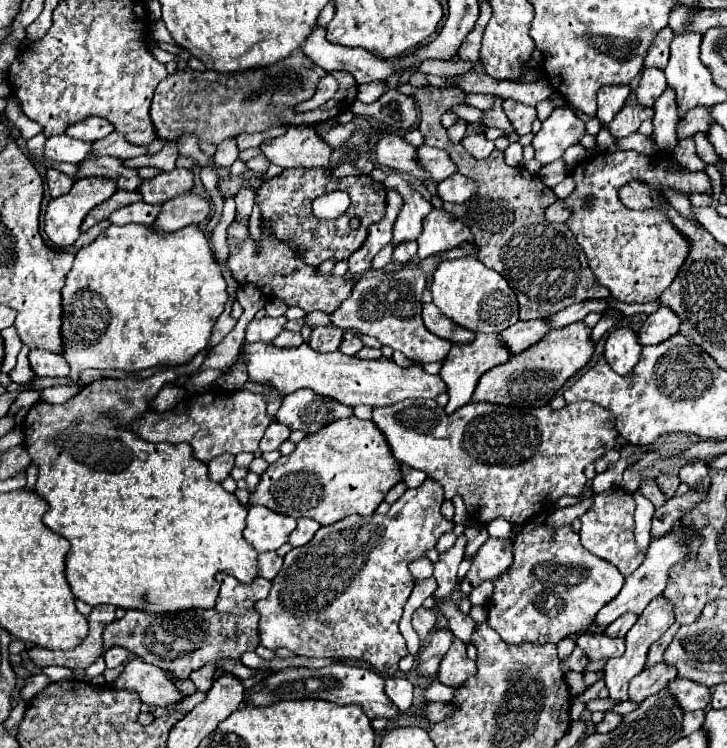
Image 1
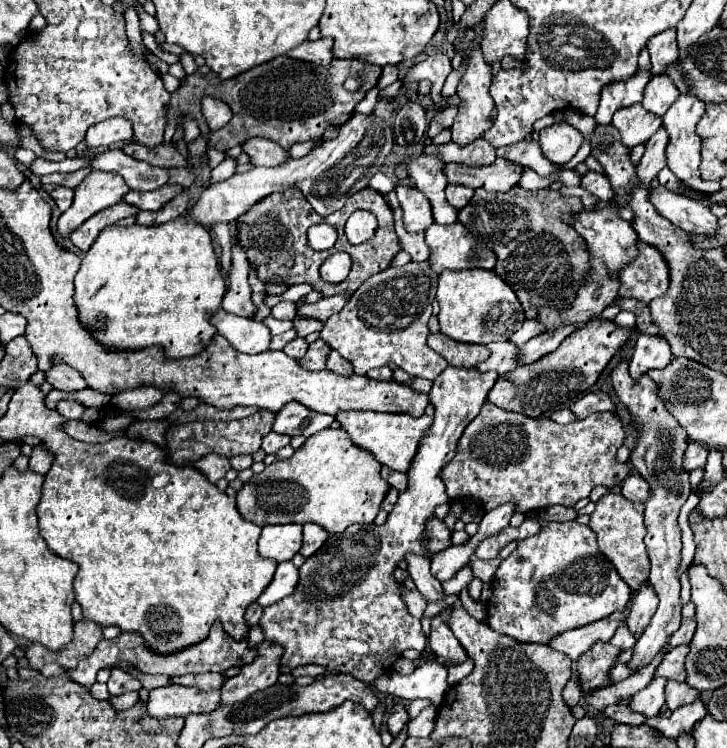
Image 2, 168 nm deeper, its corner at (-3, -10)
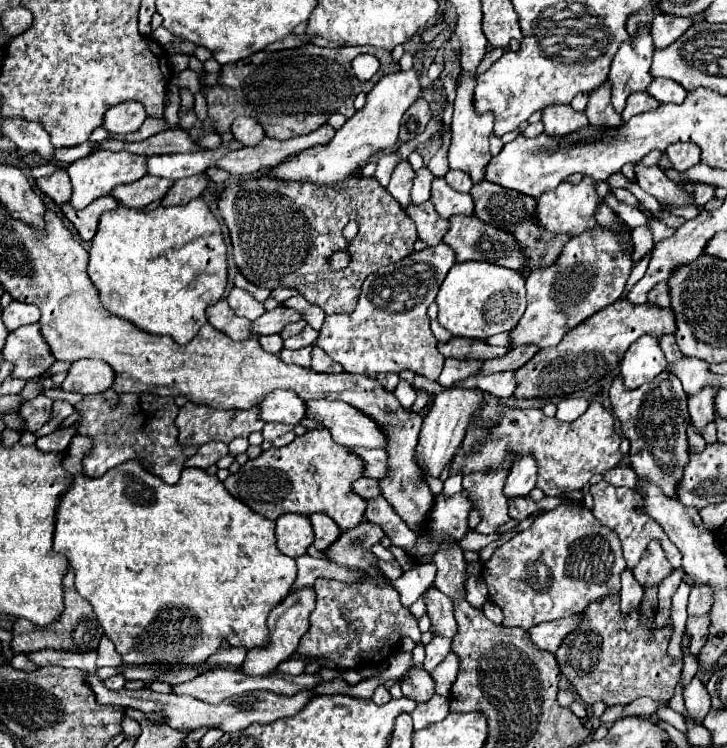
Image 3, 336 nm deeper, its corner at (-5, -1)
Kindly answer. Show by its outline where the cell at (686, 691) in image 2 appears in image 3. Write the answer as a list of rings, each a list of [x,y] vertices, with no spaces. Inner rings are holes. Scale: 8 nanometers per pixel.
[[[687,631],[683,633],[683,639],[681,639],[681,649],[683,649],[683,681],[685,681],[685,685],[697,675],[697,669],[699,669],[699,665],[697,665],[697,659],[695,657],[691,657],[691,653],[687,653]]]

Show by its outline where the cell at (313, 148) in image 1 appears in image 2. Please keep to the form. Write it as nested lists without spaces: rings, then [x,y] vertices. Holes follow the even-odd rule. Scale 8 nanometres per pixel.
[[[251,138],[243,144],[243,150],[249,154],[253,166],[281,166],[291,158],[287,150],[281,150],[281,146],[265,138]]]

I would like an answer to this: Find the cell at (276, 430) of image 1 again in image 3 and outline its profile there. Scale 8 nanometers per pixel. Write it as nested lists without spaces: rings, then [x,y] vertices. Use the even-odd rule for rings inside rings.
[[[265,423],[265,427],[263,427],[263,437],[265,437],[267,441],[273,441],[275,437],[281,437],[281,435],[285,435],[285,433],[289,433],[289,431],[293,431],[291,425],[285,425],[285,423]]]

